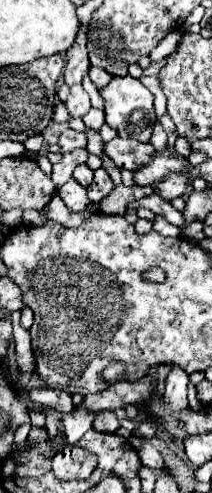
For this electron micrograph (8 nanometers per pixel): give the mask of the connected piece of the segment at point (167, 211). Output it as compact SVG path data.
M154 193L154 195L150 195L150 197L142 197L142 199L138 199L138 201L134 201L134 203L128 205L128 209L140 209L140 207L150 209L154 215L162 215L162 217L164 217L168 223L172 223L172 225L178 225L178 227L184 225L182 213L176 211L176 209L172 207L172 203L162 201L162 197L160 197L158 193Z

